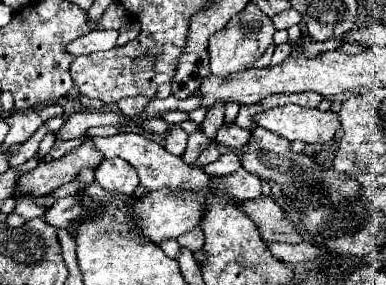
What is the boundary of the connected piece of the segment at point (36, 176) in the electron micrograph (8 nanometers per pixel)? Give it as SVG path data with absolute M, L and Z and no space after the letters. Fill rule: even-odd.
M87 137L79 147L75 147L71 153L67 153L61 159L53 159L51 163L39 163L31 173L21 175L17 181L17 191L33 191L35 195L45 195L55 191L57 187L73 181L79 171L85 167L97 169L97 165L103 161L101 151L95 147L93 139Z

